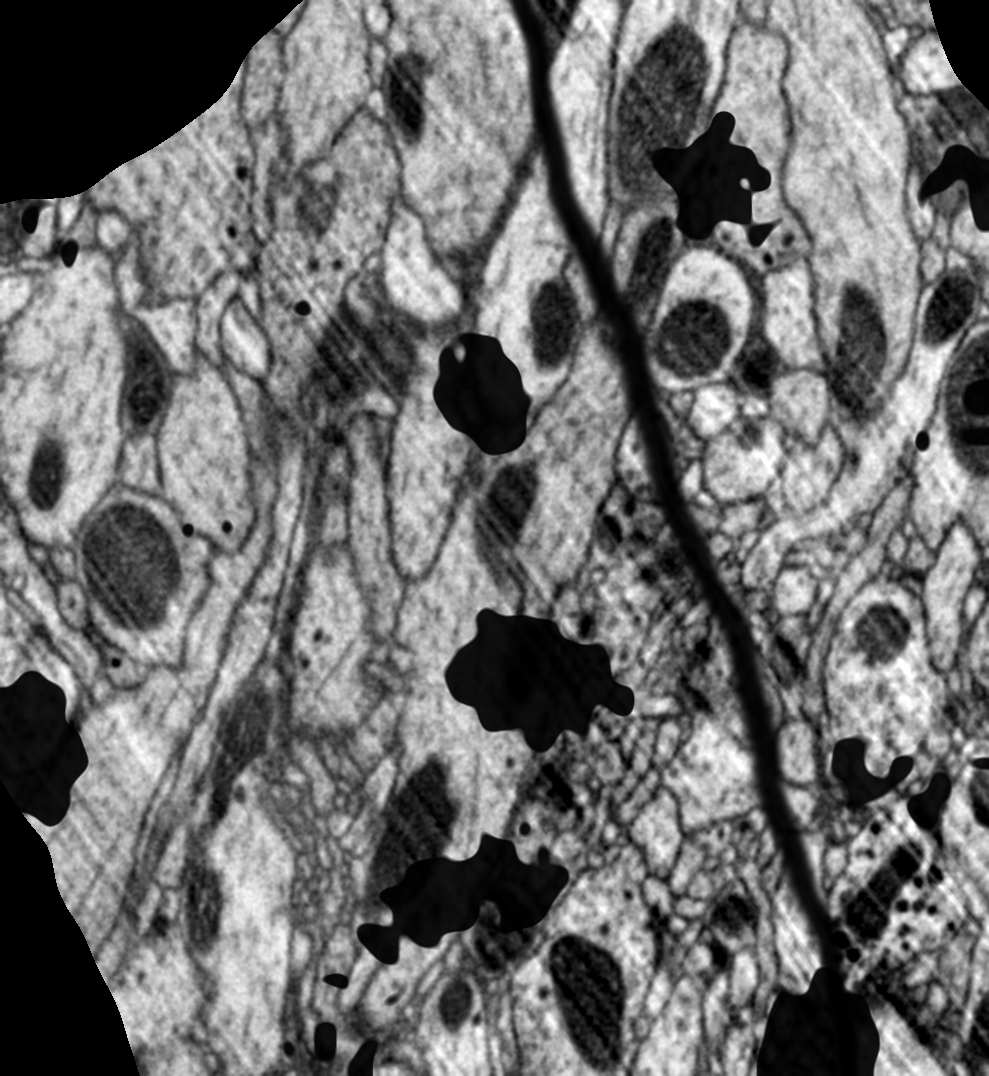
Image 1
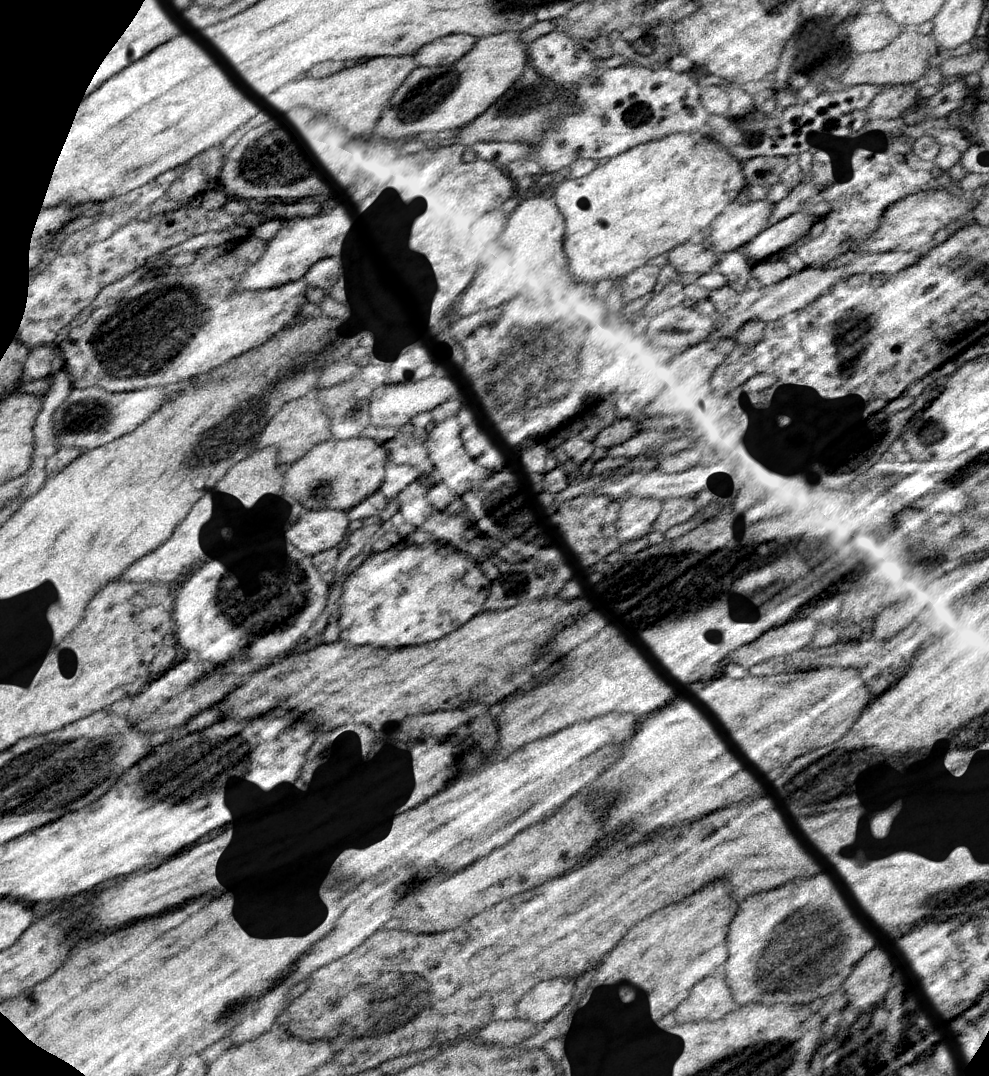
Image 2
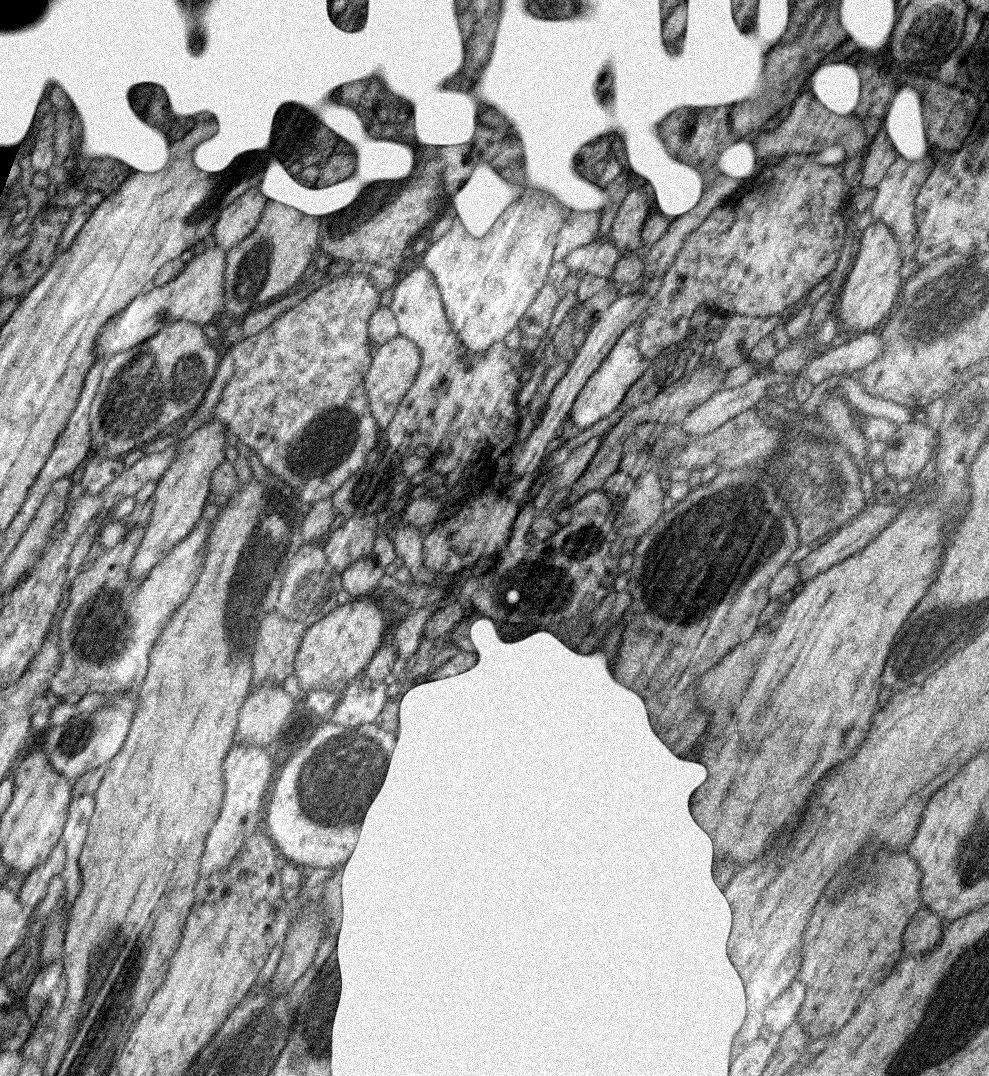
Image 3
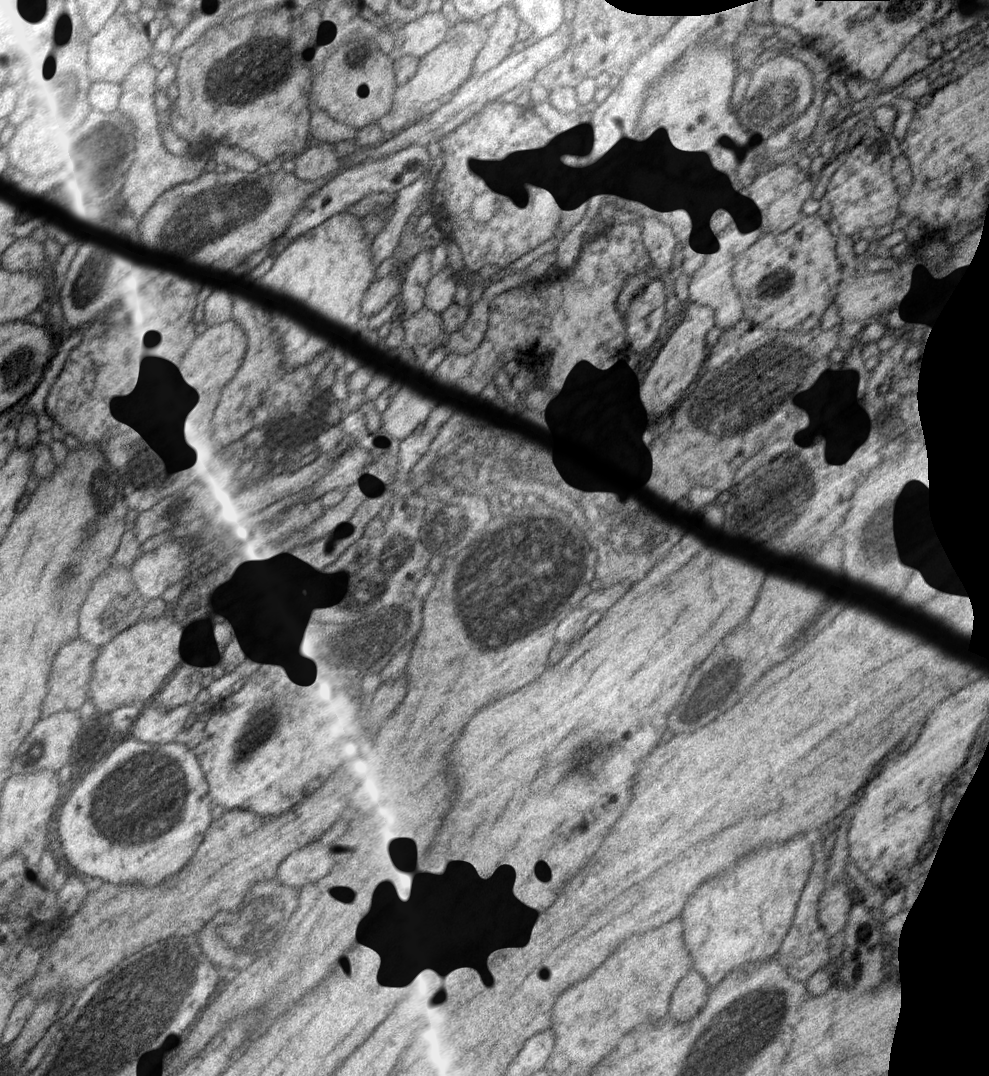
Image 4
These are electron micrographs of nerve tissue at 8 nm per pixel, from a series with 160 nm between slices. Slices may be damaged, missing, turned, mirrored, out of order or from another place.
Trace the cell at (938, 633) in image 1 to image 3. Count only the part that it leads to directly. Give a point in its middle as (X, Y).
(180, 501)

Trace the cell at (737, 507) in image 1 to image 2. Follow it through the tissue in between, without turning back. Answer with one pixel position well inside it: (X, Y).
(407, 451)

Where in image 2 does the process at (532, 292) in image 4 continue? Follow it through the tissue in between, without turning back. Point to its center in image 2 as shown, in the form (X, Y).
(863, 340)

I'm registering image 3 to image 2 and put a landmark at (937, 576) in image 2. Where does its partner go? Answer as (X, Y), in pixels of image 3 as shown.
(942, 411)

